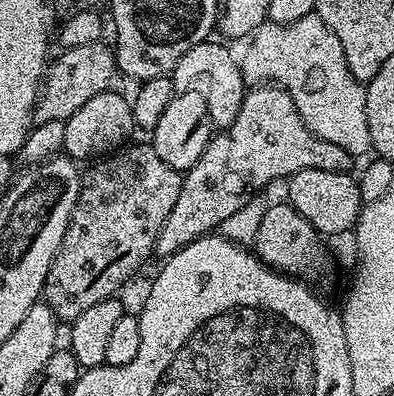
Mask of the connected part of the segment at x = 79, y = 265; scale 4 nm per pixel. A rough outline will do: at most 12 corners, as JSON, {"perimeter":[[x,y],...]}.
{"perimeter":[[148,143],[84,173],[44,303],[72,322],[154,255],[182,173]]}

